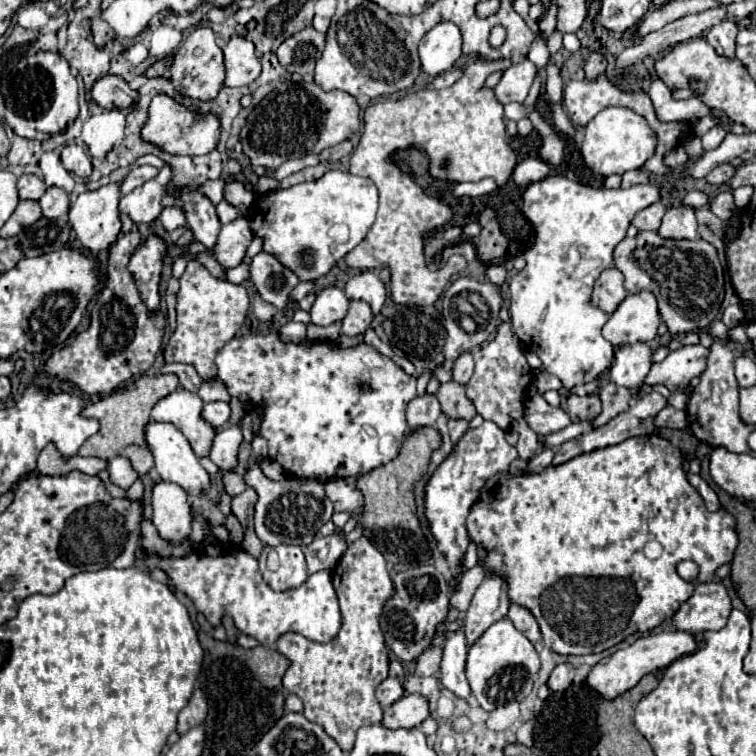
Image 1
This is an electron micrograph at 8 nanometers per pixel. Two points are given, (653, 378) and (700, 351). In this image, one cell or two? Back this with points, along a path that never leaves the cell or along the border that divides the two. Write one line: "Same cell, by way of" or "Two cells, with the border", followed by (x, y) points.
Same cell, by way of (674, 359)

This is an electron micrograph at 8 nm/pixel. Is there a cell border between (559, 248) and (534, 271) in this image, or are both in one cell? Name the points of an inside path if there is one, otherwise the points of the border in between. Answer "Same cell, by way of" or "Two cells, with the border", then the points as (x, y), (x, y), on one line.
Same cell, by way of (551, 265)

